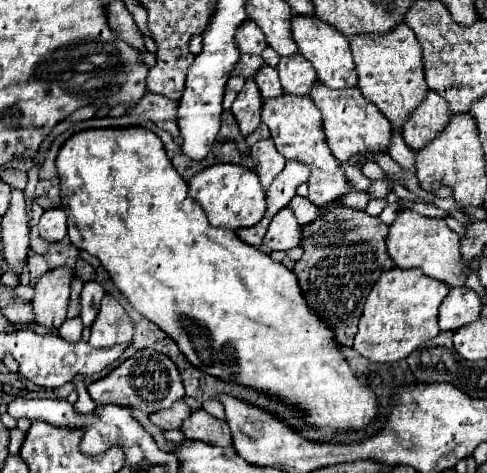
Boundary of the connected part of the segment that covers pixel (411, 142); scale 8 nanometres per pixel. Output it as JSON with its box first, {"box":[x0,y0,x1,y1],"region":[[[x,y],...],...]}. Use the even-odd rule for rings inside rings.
{"box":[403,91,451,149],"region":[[[429,91],[417,111],[409,115],[409,121],[403,127],[403,139],[411,149],[423,149],[447,127],[449,119],[451,113],[445,99],[439,93]]]}

